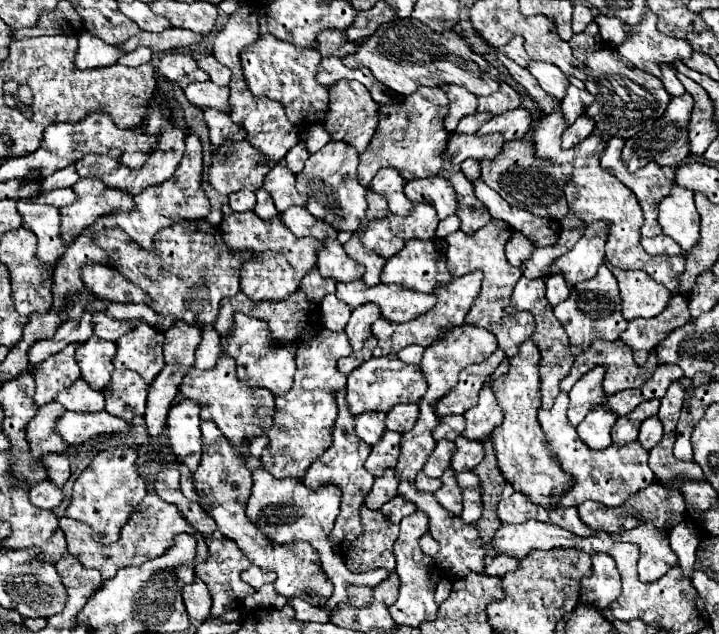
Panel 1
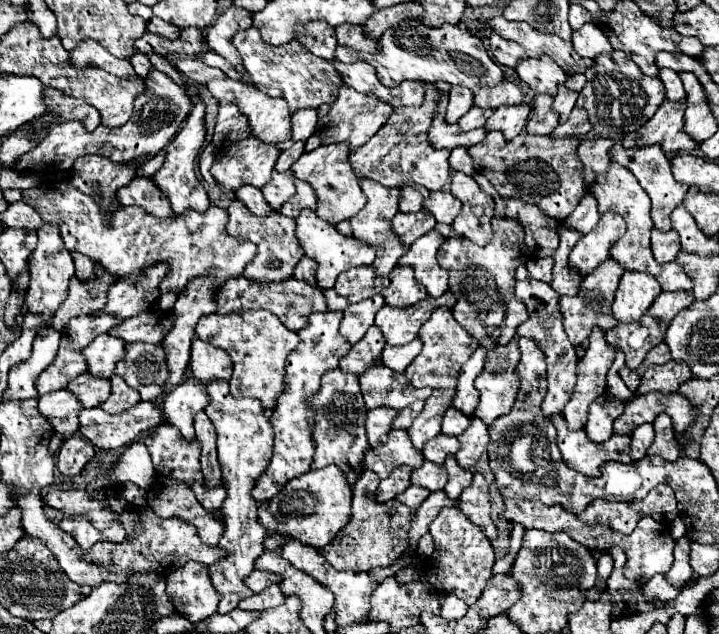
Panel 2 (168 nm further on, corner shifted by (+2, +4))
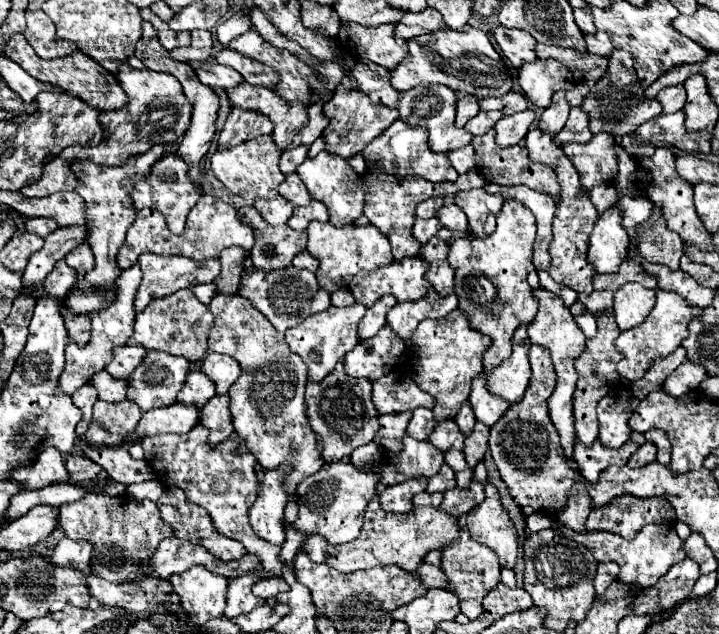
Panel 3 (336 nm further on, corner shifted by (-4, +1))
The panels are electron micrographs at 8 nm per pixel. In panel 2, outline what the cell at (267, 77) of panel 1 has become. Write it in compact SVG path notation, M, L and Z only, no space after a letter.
M256 28L242 30L232 38L236 50L240 52L246 70L252 76L252 82L256 88L260 88L264 94L274 98L284 98L290 106L290 114L296 114L302 108L320 108L322 104L332 104L338 96L338 88L342 84L342 78L338 78L332 62L314 56L308 48L304 48L298 40L272 46L262 40L260 32Z

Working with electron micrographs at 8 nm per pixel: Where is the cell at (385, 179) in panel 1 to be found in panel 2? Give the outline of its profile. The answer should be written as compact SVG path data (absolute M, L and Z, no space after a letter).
M402 184L400 186L400 212L418 212L422 210L422 202L430 194L424 186L418 184Z

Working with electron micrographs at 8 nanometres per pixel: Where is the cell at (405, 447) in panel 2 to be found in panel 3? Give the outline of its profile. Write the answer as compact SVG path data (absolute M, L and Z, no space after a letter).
M404 437L404 451L382 467L382 485L396 485L414 477L434 477L444 463L444 455L428 441Z

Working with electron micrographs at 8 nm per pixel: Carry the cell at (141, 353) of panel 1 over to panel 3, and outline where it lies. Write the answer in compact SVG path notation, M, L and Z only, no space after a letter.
M152 353L142 361L140 369L130 375L128 399L136 401L142 413L176 403L176 395L190 371L190 361L166 353Z

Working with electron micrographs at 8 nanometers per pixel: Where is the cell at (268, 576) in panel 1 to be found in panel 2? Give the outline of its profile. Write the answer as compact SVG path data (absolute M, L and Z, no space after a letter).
M254 570L250 576L244 578L244 582L246 582L246 586L248 586L252 592L260 592L260 590L264 590L264 588L270 586L270 584L278 584L280 580L278 580L278 574L274 574L274 572Z

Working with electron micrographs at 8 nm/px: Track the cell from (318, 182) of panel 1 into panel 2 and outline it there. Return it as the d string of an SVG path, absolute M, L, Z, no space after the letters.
M348 142L322 144L318 150L304 152L298 158L298 162L294 162L294 166L292 166L294 176L300 178L300 180L304 180L304 182L308 182L314 188L314 192L318 196L316 214L322 220L330 222L330 224L338 224L342 220L350 220L366 204L366 196L360 190L360 184L354 178L354 172L350 170L348 152L350 152L350 144Z

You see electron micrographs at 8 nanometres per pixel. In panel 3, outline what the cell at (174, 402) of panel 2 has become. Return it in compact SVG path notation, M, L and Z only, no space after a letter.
M190 371L184 381L182 391L178 393L178 401L196 403L198 407L202 407L214 395L216 395L216 391L214 391L212 381L202 371Z

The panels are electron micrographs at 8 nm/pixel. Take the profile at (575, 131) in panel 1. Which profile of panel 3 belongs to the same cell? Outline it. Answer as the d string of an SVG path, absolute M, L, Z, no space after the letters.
M572 107L564 129L558 135L554 135L556 145L588 143L590 139L592 139L592 133L588 129L588 115L580 107Z

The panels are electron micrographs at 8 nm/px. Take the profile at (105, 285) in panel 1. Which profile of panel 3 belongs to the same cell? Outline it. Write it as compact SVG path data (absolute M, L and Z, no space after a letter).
M88 243L78 245L70 255L66 255L66 263L68 267L76 269L78 275L84 275L88 271L94 269L94 257L92 257L92 249Z

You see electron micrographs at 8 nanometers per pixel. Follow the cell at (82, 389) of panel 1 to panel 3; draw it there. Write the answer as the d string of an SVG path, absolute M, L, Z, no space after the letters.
M100 371L96 373L96 377L90 379L90 383L96 387L100 401L120 403L126 399L126 387L128 387L126 379L114 379L110 373Z

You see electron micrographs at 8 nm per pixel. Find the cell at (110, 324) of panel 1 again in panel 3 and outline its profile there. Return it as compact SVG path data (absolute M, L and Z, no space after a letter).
M180 291L178 301L162 297L152 301L142 313L136 315L134 335L130 337L128 345L142 345L146 349L164 351L170 355L186 357L188 361L204 359L208 351L208 331L214 325L214 315L206 305L202 305L192 291Z

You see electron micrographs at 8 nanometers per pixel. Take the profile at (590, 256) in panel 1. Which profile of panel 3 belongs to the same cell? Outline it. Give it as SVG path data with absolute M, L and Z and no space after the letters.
M612 205L606 209L590 233L588 261L598 273L616 273L628 255L628 235L622 227L622 211Z

